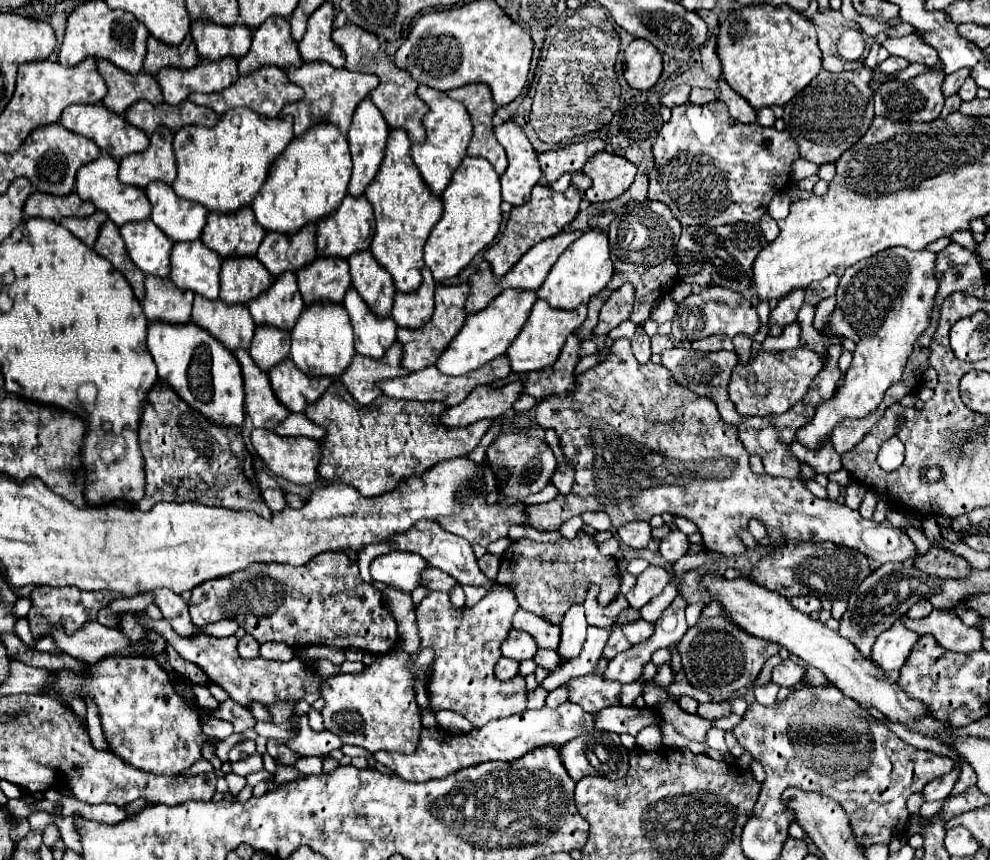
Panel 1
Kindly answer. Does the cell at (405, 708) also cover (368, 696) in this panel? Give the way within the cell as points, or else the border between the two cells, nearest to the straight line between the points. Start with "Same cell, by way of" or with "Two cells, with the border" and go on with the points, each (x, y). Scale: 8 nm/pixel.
Same cell, by way of (384, 699)

